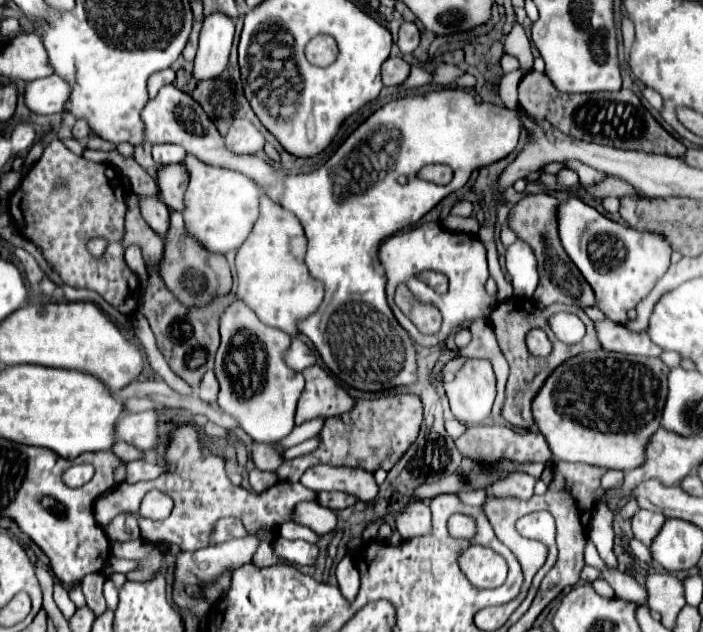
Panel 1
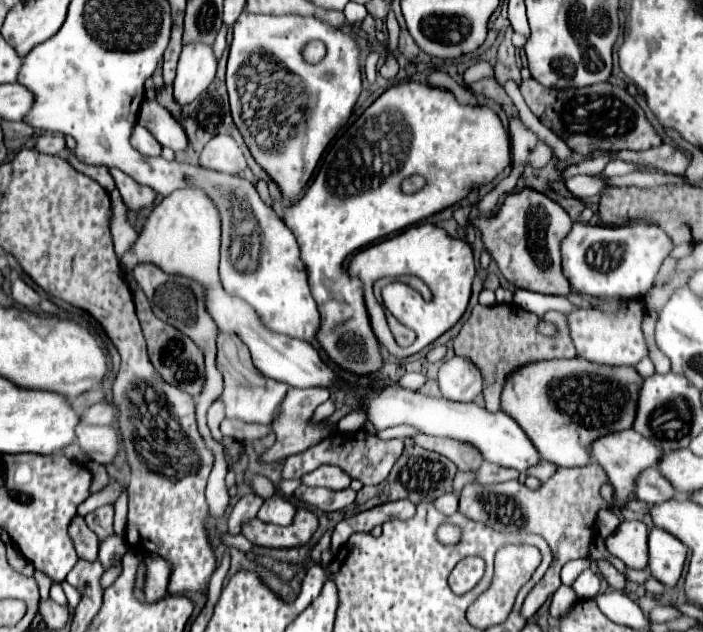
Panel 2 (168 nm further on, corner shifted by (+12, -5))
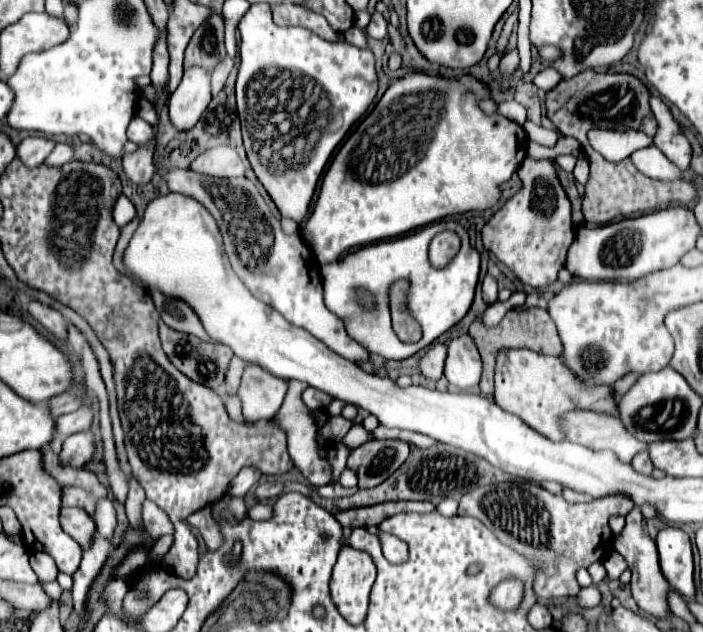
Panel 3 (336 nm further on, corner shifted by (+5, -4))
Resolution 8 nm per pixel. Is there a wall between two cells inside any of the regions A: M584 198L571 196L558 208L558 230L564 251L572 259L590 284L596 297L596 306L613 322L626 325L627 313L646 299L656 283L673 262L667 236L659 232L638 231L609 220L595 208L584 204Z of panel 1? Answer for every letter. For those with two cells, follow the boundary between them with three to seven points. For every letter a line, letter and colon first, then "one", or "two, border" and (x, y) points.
A: one

